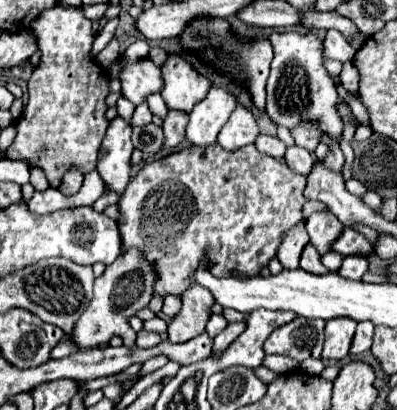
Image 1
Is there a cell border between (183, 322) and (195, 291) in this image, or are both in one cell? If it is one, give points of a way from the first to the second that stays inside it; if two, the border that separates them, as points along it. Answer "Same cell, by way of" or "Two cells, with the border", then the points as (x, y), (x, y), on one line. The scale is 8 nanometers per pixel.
Same cell, by way of (197, 314)

